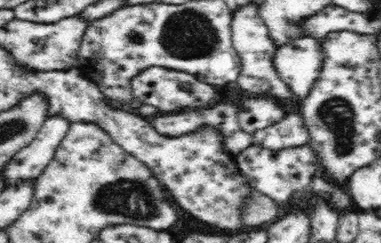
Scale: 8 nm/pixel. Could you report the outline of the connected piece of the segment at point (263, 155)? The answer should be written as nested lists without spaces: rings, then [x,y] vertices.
[[[252,145],[235,158],[240,173],[247,179],[252,189],[272,198],[278,204],[288,201],[295,191],[302,191],[307,185],[310,185],[314,173],[318,171],[317,156],[309,145],[276,152]]]

